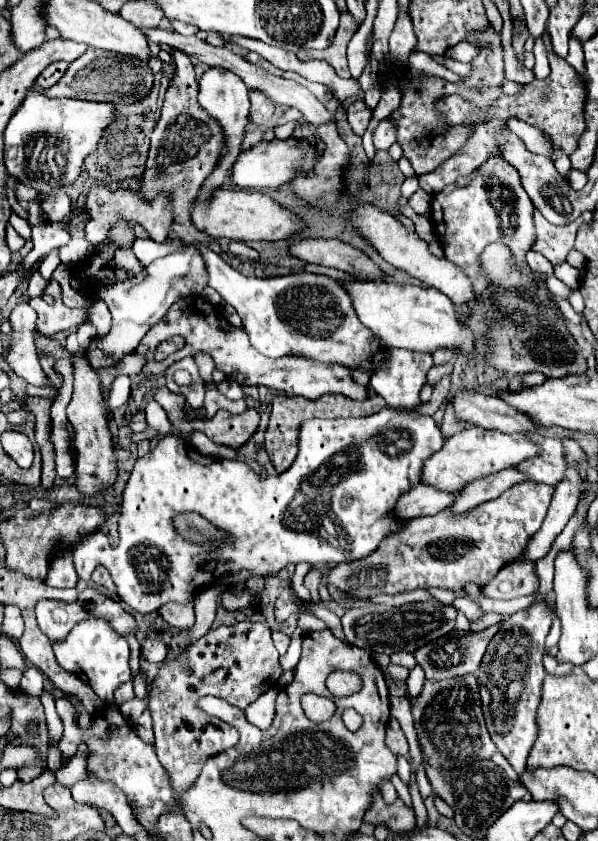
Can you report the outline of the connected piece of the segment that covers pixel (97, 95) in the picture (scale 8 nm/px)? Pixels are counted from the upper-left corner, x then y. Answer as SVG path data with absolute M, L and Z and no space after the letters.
M87 49L79 59L75 59L65 75L51 89L43 93L47 97L71 97L87 101L107 101L107 103L135 103L143 99L153 85L153 73L145 61L129 59L127 55L113 55L111 51Z

